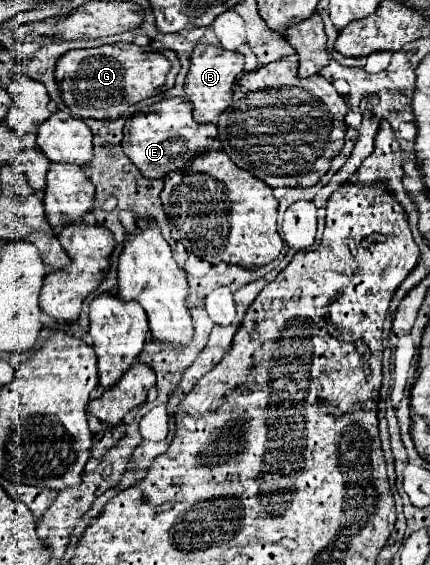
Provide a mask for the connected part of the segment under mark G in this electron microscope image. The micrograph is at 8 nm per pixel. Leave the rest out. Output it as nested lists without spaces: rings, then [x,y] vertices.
[[[114,43],[100,45],[92,49],[72,49],[62,55],[56,63],[56,83],[60,87],[62,101],[68,105],[70,113],[78,119],[102,119],[112,121],[128,115],[130,105],[144,101],[152,95],[166,93],[176,75],[180,73],[180,63],[174,53],[170,59],[158,51],[144,51],[134,43]]]

